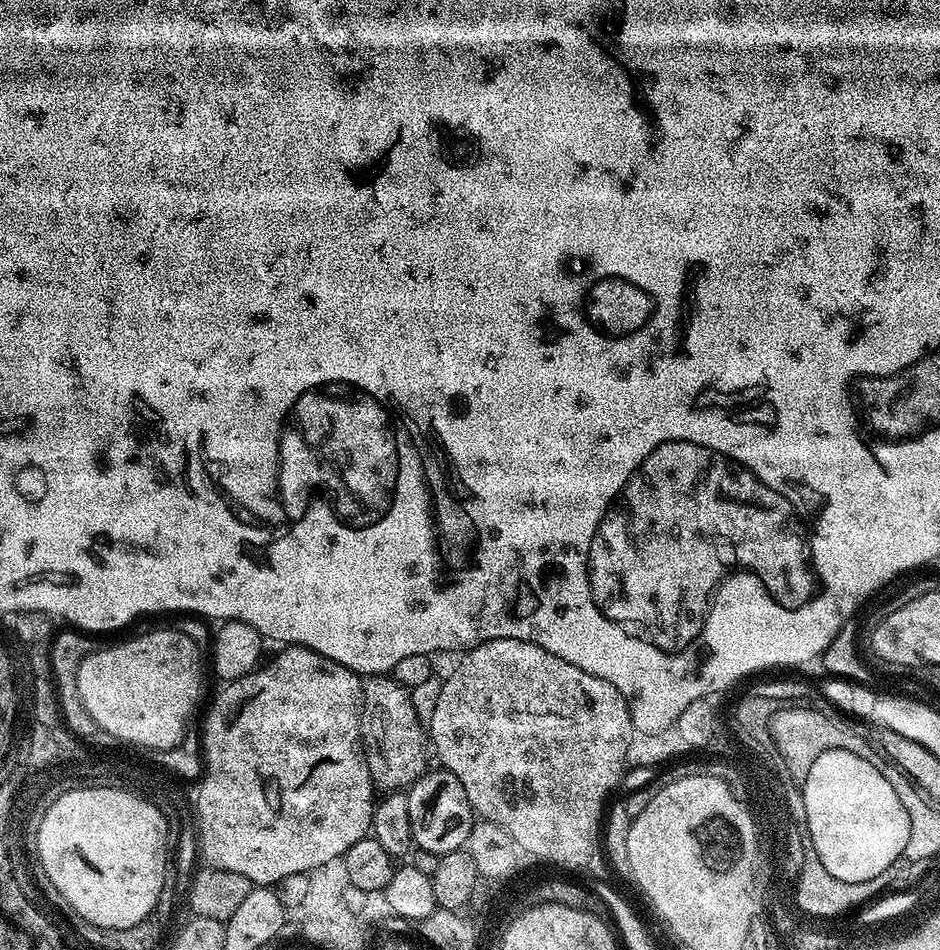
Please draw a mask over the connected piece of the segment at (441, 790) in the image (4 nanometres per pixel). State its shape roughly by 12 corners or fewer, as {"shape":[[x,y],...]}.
{"shape":[[425,771],[407,789],[416,848],[440,857],[468,843],[462,782]]}

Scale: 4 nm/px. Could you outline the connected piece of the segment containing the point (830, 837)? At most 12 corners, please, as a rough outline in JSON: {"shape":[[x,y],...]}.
{"shape":[[866,757],[816,759],[802,789],[842,882],[903,857],[910,818]]}

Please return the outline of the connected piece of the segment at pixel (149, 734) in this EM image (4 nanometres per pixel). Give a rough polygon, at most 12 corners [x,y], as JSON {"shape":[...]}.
{"shape":[[172,628],[97,647],[78,694],[101,733],[167,746],[200,700]]}

